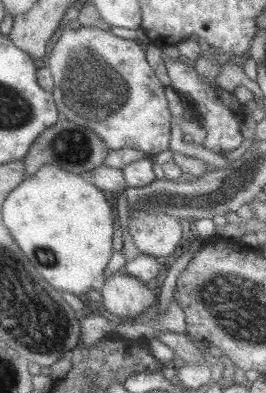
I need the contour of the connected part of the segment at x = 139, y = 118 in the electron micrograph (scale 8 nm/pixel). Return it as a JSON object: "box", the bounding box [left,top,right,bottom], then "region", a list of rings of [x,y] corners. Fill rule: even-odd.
{"box":[48,25,173,156],"region":[[[81,25],[75,30],[68,26],[62,31],[58,43],[54,45],[48,59],[48,68],[55,82],[55,89],[51,93],[62,118],[100,135],[100,139],[110,150],[134,147],[138,151],[154,156],[169,149],[173,116],[169,111],[165,87],[146,60],[139,41],[122,39],[111,31],[98,27]]]}

